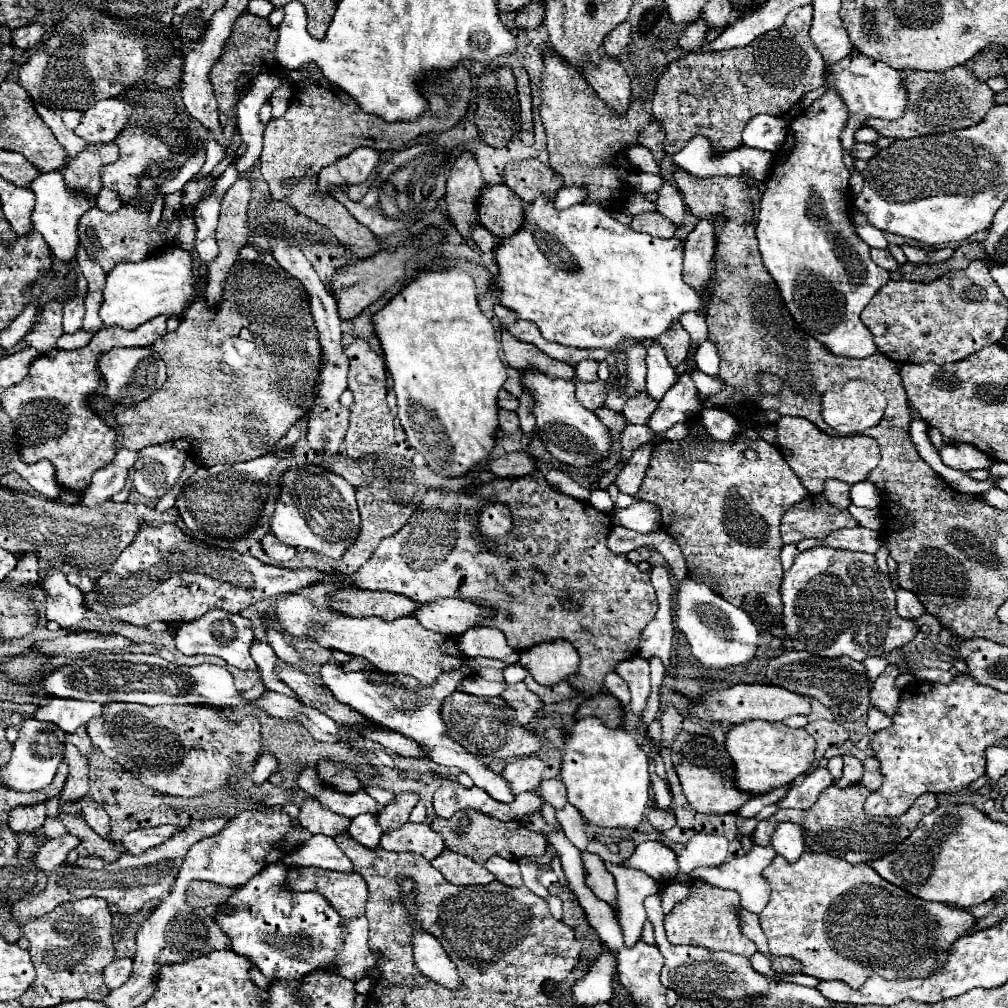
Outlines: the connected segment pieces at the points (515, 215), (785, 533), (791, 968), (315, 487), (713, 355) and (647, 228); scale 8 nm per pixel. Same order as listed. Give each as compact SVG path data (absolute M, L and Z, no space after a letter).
M506 184L486 186L478 198L478 216L494 236L510 236L524 222L522 200Z
M808 494L804 500L788 508L780 520L780 534L784 544L794 544L804 538L826 538L834 530L852 528L858 522L848 510L840 510L822 496Z
M770 956L770 960L772 960L774 970L778 970L778 972L798 972L798 968L800 968L800 964L796 960L792 960L792 958Z
M320 466L290 468L280 476L280 498L268 524L280 542L338 560L348 544L356 540L360 528L354 488L342 476Z
M706 340L706 342L700 344L700 348L696 352L696 364L698 364L698 370L704 372L706 376L712 376L712 378L718 376L720 358L718 358L716 346L710 340Z
M640 212L634 216L630 226L638 232L646 232L656 238L672 238L676 232L676 226L658 212Z

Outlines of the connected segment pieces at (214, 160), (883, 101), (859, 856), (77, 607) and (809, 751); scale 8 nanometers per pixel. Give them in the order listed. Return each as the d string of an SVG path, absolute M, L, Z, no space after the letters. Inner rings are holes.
M210 136L208 138L208 146L206 146L206 162L204 166L196 172L196 176L192 180L200 180L200 178L206 178L212 174L212 168L218 164L218 160L222 160L226 156L226 150L220 148L220 144Z
M850 54L836 64L824 66L824 80L828 88L836 88L842 96L842 102L848 106L848 124L842 134L842 146L850 152L854 142L854 132L862 128L866 118L888 118L896 120L904 114L906 108L906 90L902 88L902 74L882 62L876 62L864 54Z
M854 784L846 790L836 788L836 786L828 786L820 798L816 800L816 804L808 810L778 810L776 814L772 814L770 818L758 822L752 840L760 846L768 846L770 844L770 836L776 828L776 824L784 822L784 820L792 820L804 826L806 830L806 848L812 852L828 852L836 858L842 858L846 862L868 862L868 860L876 860L878 856L888 854L890 850L894 850L902 840L906 840L918 826L918 822L922 820L924 814L930 814L936 806L938 800L934 794L924 794L920 796L914 806L900 818L872 818L868 814L864 814L862 806L864 800L868 798L870 790L864 788L862 784Z
M48 568L46 574L42 576L42 584L38 582L38 586L42 586L42 590L48 590L48 592L46 592L46 612L44 612L46 620L54 620L54 622L58 622L62 628L72 628L72 626L76 626L78 622L82 622L82 620L86 618L88 608L84 606L82 592L80 592L76 586L68 584L66 574L64 574L62 570L58 570L58 568Z
M750 720L730 726L724 746L736 768L734 784L750 794L764 794L774 786L788 784L794 778L806 774L806 770L814 764L816 742L804 728L792 730L782 722Z

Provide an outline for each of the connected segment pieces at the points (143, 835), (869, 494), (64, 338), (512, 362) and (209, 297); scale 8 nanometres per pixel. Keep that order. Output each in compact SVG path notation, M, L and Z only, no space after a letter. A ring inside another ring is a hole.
M170 824L156 826L156 828L138 828L130 834L126 834L120 840L120 844L126 852L132 852L134 856L140 856L144 850L166 842L174 832L176 832L176 826L170 826Z
M868 480L854 484L850 488L850 498L852 498L852 504L862 506L862 508L880 508L882 506L880 490Z
M80 330L74 334L66 334L64 333L56 343L57 349L61 350L74 350L81 347L86 346L94 334L99 330L92 330L90 332L86 332L84 330Z
M504 328L500 330L500 342L502 342L502 352L504 352L504 358L506 358L508 366L512 366L516 370L536 368L536 370L540 370L544 374L550 374L550 376L556 376L556 378L564 378L564 380L574 378L574 368L572 366L546 356L536 346L518 340L516 336L512 336Z
M238 178L237 181L228 189L221 201L220 210L220 222L218 222L218 230L216 230L216 240L218 240L218 246L220 246L220 254L218 258L214 258L210 264L208 264L208 270L214 270L218 280L214 282L208 282L206 286L206 302L210 308L216 306L216 302L222 298L222 286L224 286L224 274L228 274L230 266L236 262L238 258L238 252L240 248L246 244L248 240L248 226L246 226L246 208L248 208L248 202L250 202L250 196L252 196L252 184L248 178Z

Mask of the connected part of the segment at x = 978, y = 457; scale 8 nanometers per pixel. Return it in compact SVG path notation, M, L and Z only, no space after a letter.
M946 444L940 450L940 456L948 468L960 468L960 470L962 468L980 470L980 468L990 468L994 464L990 456L986 456L972 444Z

